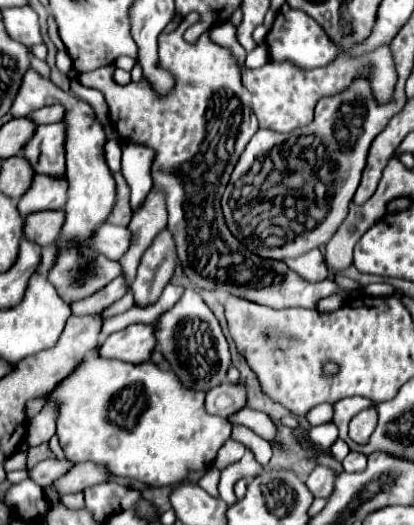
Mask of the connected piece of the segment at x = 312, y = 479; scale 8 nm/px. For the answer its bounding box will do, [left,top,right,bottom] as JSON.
[306,464,336,498]

